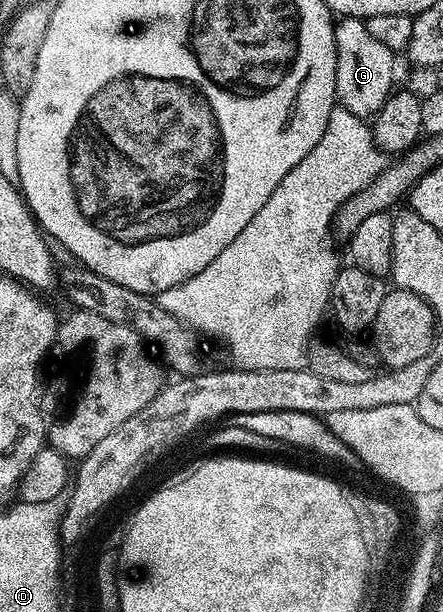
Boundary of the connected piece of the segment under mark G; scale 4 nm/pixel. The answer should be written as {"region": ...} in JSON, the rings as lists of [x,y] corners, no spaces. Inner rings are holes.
{"region":[[[339,18],[334,24],[336,41],[336,93],[337,106],[356,113],[361,119],[369,120],[377,115],[384,101],[395,90],[394,59],[396,52],[388,49],[368,33],[364,19]]]}

